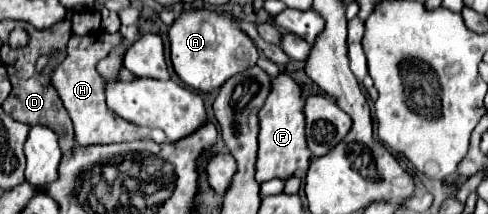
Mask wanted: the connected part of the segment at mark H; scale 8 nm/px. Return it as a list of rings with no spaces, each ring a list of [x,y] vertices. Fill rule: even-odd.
[[[107,31],[89,33],[85,37],[71,35],[67,43],[65,59],[51,71],[51,85],[57,89],[71,121],[75,127],[75,141],[79,145],[91,145],[91,143],[121,143],[121,141],[135,141],[135,139],[155,139],[157,143],[165,141],[165,133],[159,129],[145,129],[137,127],[119,115],[115,115],[105,105],[105,93],[103,93],[103,79],[99,77],[95,65],[107,57],[107,53],[123,39],[119,33],[111,35]]]

